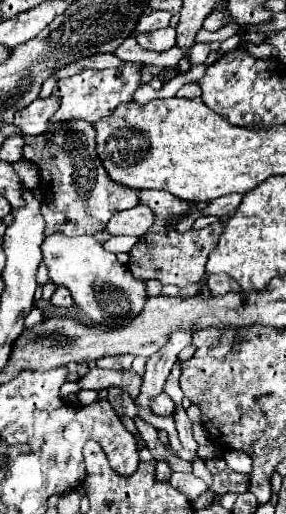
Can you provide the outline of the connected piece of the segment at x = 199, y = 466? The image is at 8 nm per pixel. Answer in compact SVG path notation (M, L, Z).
M195 457L193 461L191 461L191 465L193 465L193 473L197 475L197 477L201 477L209 487L211 487L211 473L207 471L207 467L205 467L205 463L199 459L199 457Z

